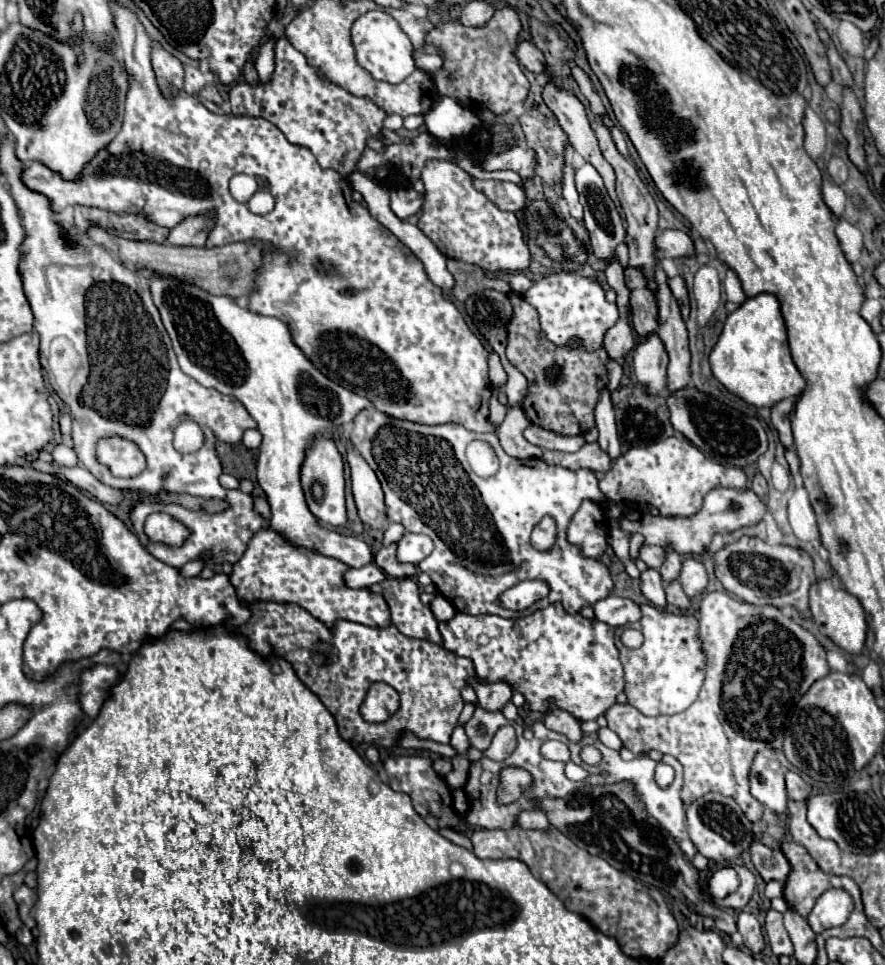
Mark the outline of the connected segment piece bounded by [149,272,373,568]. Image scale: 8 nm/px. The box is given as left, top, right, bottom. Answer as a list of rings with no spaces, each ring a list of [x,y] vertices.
[[[153,272],[149,280],[153,302],[159,308],[183,372],[207,388],[237,398],[263,434],[256,475],[271,504],[271,528],[293,544],[325,556],[335,556],[351,568],[369,564],[373,554],[361,538],[343,536],[317,524],[299,484],[299,468],[313,436],[329,428],[331,422],[351,422],[355,414],[369,408],[371,402],[321,374],[293,342],[283,320],[255,314],[249,308],[239,306],[231,296],[209,294],[175,276],[159,276]]]

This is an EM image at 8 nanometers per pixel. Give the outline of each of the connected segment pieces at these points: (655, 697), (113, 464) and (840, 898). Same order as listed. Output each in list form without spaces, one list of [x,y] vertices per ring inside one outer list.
[[[641,604],[641,614],[641,620],[629,626],[637,630],[639,624],[639,632],[645,636],[641,648],[625,648],[621,644],[623,626],[615,628],[615,644],[619,650],[619,660],[625,668],[625,694],[629,704],[645,716],[683,712],[697,700],[705,680],[707,656],[699,638],[699,620],[693,614],[681,610],[669,612],[653,604]]]
[[[123,436],[101,438],[97,442],[97,460],[119,478],[133,478],[145,470],[143,452],[133,440]]]
[[[831,888],[827,890],[815,904],[815,908],[809,914],[809,926],[815,934],[821,934],[833,926],[843,926],[847,916],[851,914],[851,896],[847,892]]]

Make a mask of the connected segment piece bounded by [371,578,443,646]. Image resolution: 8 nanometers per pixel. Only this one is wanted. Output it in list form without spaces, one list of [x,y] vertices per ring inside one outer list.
[[[385,578],[371,586],[373,592],[385,596],[391,608],[393,626],[409,638],[421,638],[443,646],[437,620],[429,606],[419,600],[419,586],[409,578]]]

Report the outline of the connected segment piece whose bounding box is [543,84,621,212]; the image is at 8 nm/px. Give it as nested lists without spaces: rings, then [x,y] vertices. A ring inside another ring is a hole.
[[[547,84],[547,86],[545,86],[545,90],[543,90],[543,100],[545,100],[547,108],[557,116],[559,126],[561,126],[563,132],[567,134],[569,142],[573,144],[573,148],[575,148],[587,162],[591,162],[591,164],[595,166],[595,170],[601,174],[601,178],[603,178],[603,182],[605,182],[605,188],[607,188],[611,200],[615,202],[617,210],[621,212],[621,208],[619,208],[619,198],[617,198],[617,194],[615,194],[615,172],[613,172],[611,164],[609,164],[609,162],[603,158],[603,154],[601,154],[601,148],[599,148],[599,144],[597,144],[595,132],[591,130],[591,124],[589,124],[589,118],[587,118],[587,114],[585,114],[583,104],[581,104],[571,92],[567,92],[567,90],[563,90],[563,88],[555,88],[555,84]]]

